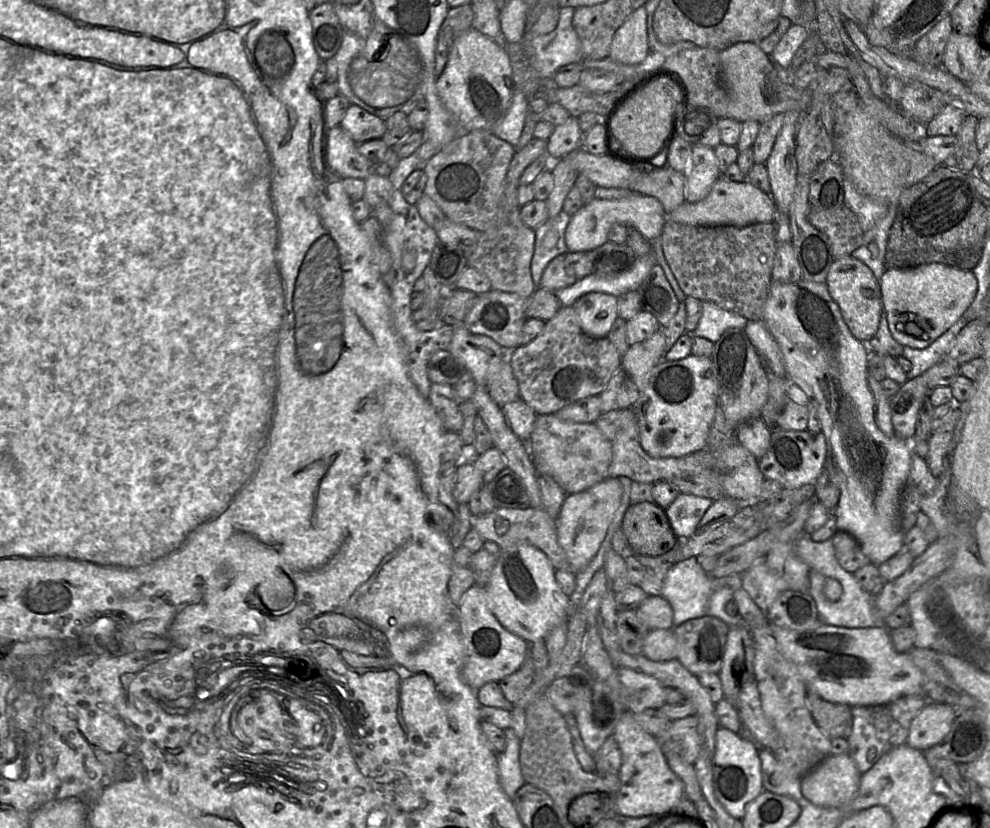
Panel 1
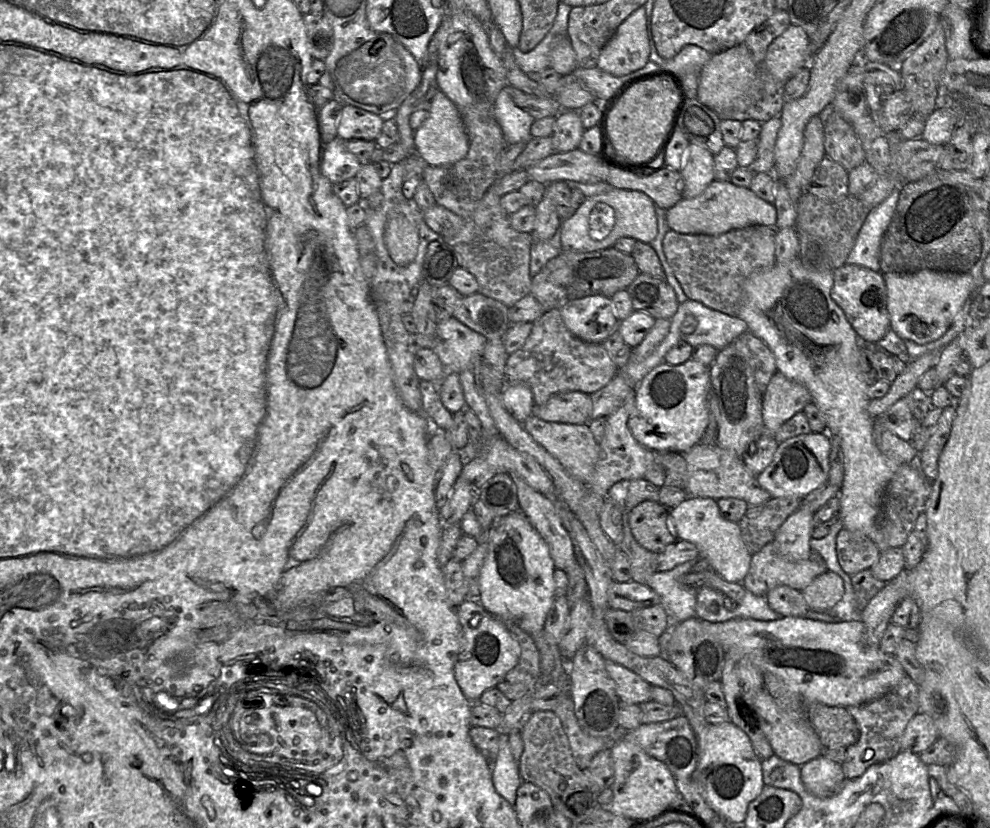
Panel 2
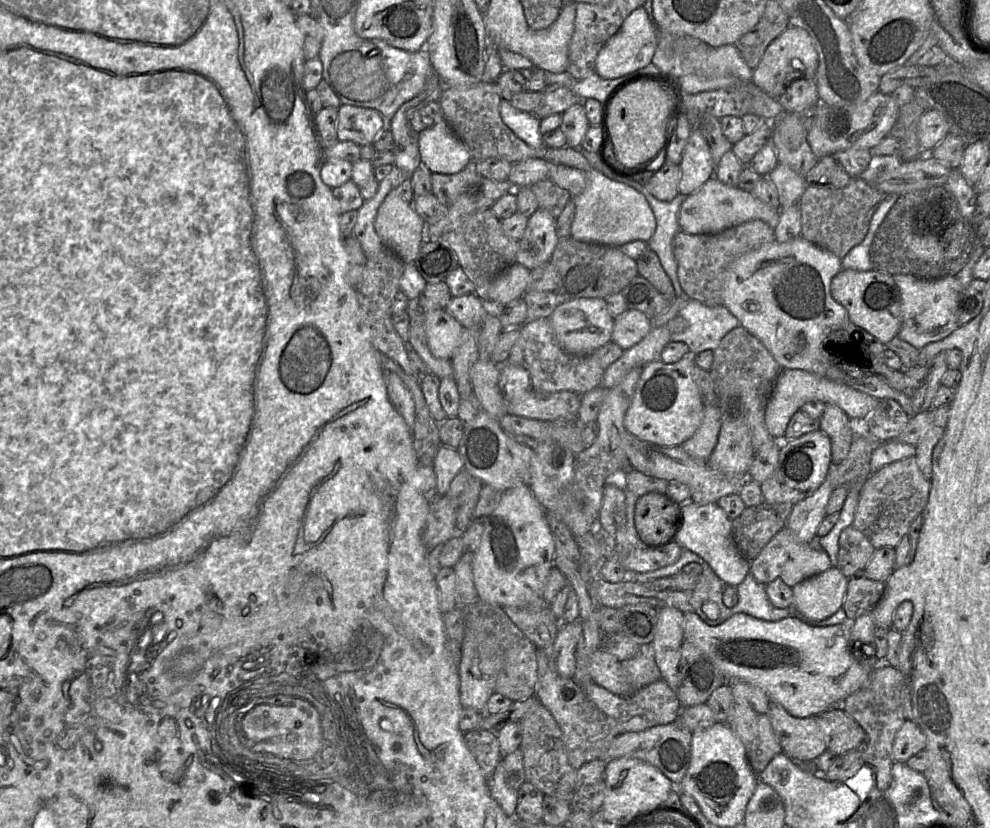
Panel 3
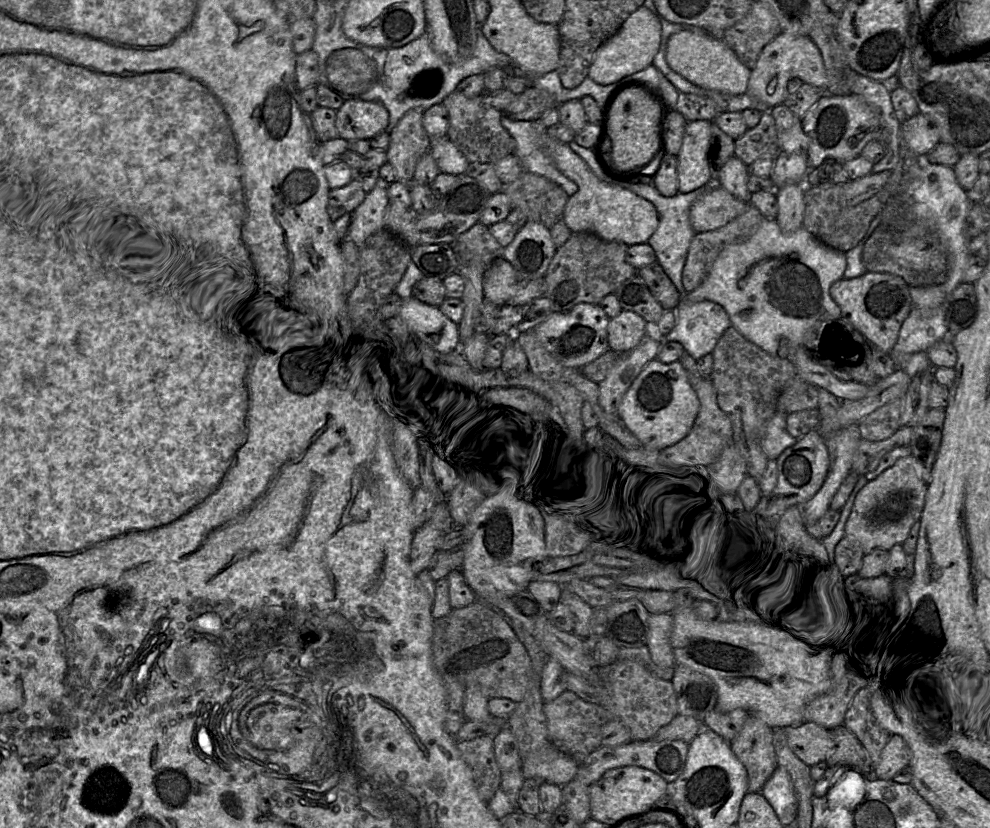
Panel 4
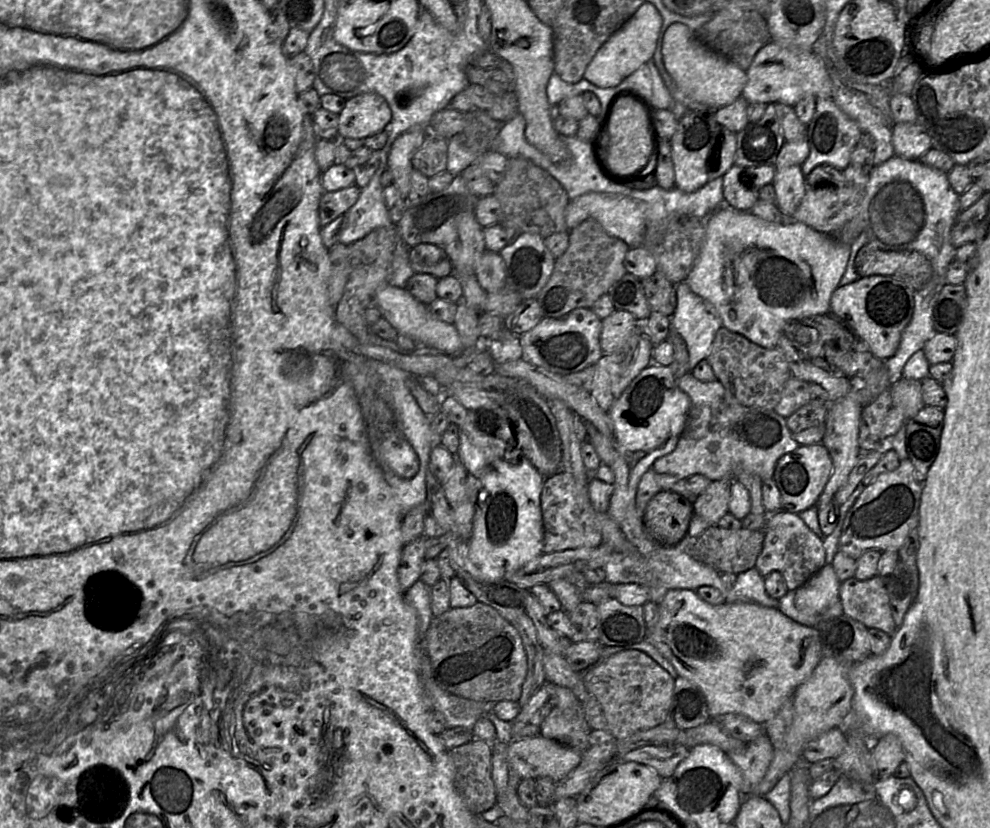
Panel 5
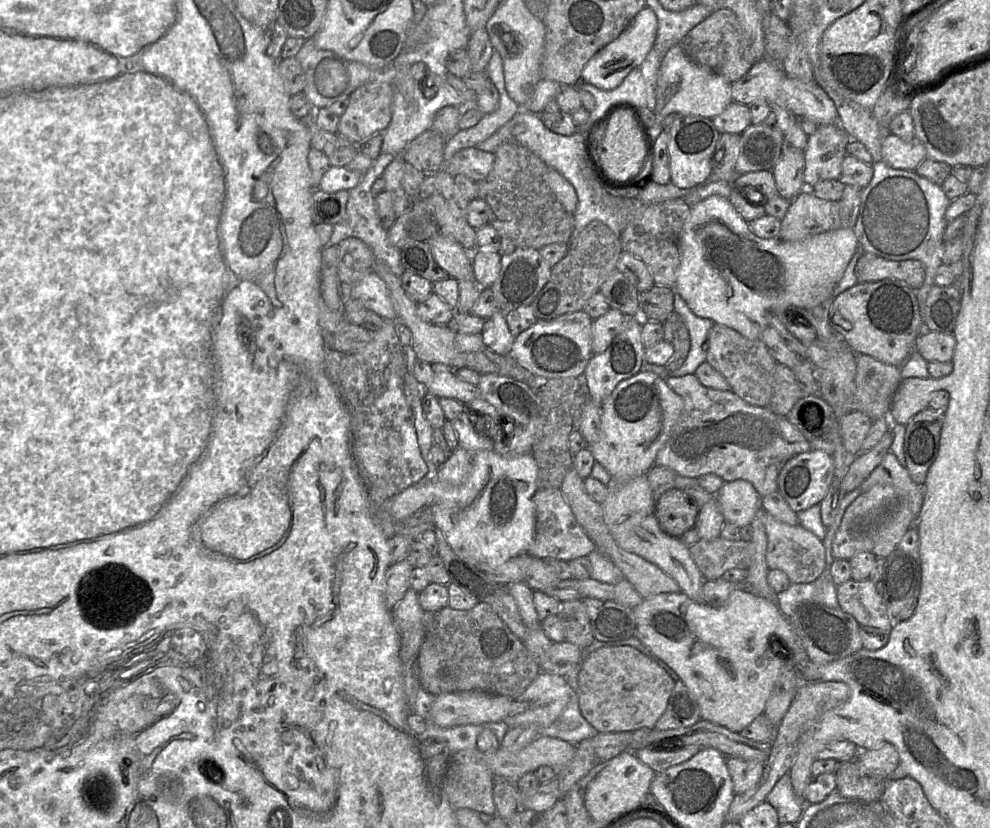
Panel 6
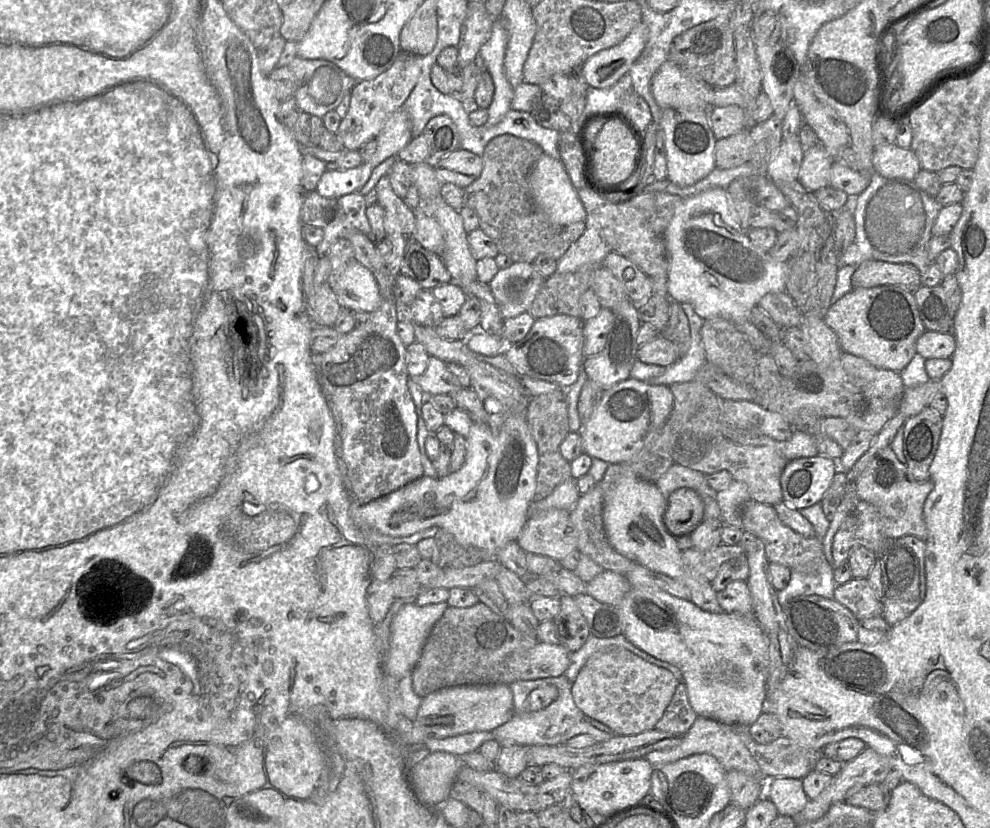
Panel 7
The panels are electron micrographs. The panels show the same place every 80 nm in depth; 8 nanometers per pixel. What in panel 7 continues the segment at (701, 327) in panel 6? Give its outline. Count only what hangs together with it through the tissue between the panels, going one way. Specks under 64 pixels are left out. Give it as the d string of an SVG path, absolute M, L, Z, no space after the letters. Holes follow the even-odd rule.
M680 303L690 327L691 341L687 353L669 365L665 372L648 382L670 386L674 383L688 382L695 379L699 369L706 363L706 353L701 340L701 327L704 323L689 303Z

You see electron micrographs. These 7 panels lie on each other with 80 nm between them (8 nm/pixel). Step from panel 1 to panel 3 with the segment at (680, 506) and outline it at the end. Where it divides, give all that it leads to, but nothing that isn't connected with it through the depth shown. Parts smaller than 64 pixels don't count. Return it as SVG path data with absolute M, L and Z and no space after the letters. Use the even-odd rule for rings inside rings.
M690 500L682 504L680 526L675 541L683 550L694 552L700 556L725 584L737 586L750 572L750 562L738 552L732 541L732 520L727 517L718 503L697 504Z

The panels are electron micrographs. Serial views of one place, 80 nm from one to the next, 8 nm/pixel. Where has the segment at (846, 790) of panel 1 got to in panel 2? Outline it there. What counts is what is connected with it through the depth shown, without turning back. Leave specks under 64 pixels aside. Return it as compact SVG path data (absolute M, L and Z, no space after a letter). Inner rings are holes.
M820 755L801 766L801 779L810 793L826 798L841 787L846 777L840 763Z

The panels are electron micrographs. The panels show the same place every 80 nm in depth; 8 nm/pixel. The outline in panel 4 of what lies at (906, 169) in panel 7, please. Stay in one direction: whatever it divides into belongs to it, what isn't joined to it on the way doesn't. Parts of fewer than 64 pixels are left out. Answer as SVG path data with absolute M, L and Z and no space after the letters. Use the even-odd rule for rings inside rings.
M920 112L902 121L901 134L908 148L919 156L926 156L940 143L936 126L927 116Z

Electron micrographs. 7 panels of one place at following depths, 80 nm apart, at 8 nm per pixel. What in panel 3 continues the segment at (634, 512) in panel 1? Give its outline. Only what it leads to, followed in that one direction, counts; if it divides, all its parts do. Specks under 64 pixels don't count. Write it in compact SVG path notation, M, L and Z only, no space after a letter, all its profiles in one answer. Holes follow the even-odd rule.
M648 492L635 504L634 522L640 539L649 546L663 546L675 541L680 526L681 505L671 500L666 493Z

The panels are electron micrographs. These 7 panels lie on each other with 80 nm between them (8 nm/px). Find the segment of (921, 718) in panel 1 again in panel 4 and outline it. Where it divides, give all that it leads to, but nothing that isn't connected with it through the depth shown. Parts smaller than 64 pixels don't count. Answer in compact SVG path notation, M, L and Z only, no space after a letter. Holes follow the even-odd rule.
M892 734L874 764L874 774L881 780L893 780L899 770L910 765L910 760L911 750L904 738Z

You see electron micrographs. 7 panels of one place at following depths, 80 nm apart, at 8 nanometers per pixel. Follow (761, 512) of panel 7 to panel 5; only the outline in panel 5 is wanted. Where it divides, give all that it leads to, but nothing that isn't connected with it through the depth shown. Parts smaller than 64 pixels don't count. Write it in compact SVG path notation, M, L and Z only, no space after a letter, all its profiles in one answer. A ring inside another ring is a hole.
M782 510L769 514L764 532L763 548L755 564L755 569L764 578L778 571L784 577L788 590L795 591L826 565L822 540L806 526L798 514Z

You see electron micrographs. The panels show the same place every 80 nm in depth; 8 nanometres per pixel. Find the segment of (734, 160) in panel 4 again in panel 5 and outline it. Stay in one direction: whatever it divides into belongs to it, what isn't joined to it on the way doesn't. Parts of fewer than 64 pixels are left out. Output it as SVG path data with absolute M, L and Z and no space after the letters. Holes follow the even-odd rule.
M733 164L722 176L724 203L740 212L750 212L758 199L758 194L751 187L745 169ZM744 178L746 185L741 182Z

